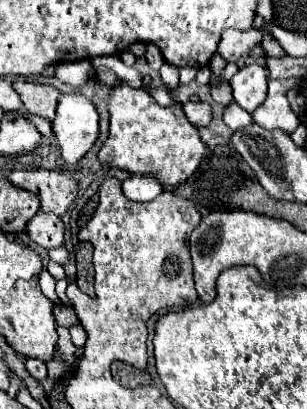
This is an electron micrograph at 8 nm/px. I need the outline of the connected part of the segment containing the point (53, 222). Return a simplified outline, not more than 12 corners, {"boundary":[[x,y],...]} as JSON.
{"boundary":[[40,211],[28,223],[28,235],[44,249],[66,245],[60,215]]}

